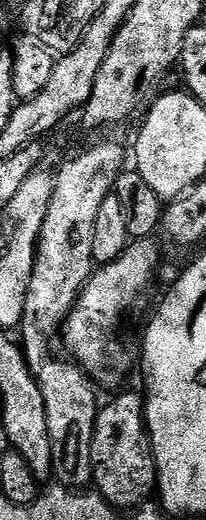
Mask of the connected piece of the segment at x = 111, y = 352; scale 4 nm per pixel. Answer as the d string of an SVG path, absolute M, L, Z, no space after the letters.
M154 238L136 239L128 243L127 247L119 255L119 259L111 263L104 263L92 274L83 286L83 292L79 294L79 300L75 302L75 307L69 313L67 322L63 325L62 340L66 354L74 359L82 367L85 374L91 378L92 383L103 387L122 388L123 382L127 379L127 374L131 370L136 370L137 355L130 351L123 344L123 339L119 336L119 326L123 323L123 318L138 305L143 299L143 294L155 283L155 274L159 271L159 247L155 244Z

